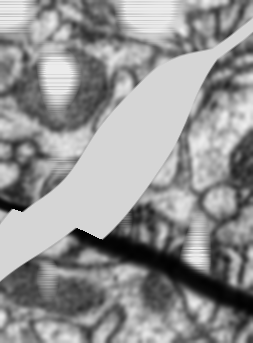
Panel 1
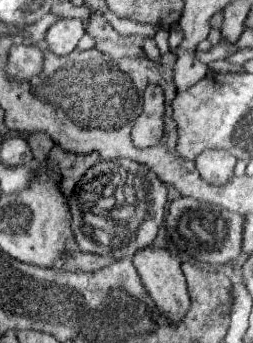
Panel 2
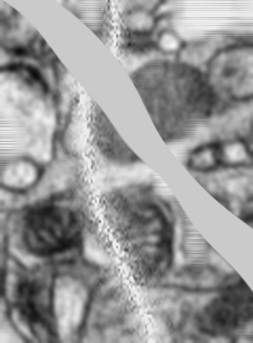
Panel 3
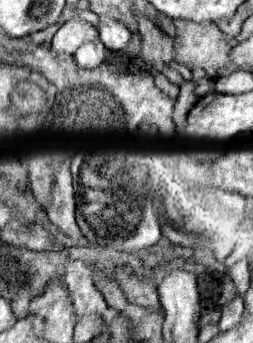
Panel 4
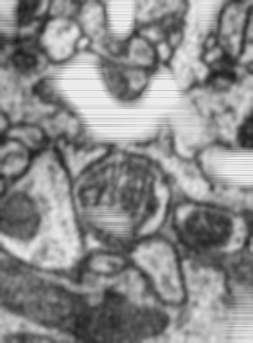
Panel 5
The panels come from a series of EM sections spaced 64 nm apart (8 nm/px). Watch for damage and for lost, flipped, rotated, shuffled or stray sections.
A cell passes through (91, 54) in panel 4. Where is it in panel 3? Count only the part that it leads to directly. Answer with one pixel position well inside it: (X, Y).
(167, 43)

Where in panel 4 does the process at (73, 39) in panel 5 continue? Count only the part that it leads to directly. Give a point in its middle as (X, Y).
(78, 31)

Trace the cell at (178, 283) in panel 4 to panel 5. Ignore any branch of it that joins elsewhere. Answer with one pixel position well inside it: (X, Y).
(156, 258)

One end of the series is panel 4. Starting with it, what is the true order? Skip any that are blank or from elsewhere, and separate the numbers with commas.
4, 3, 1, 2, 5

